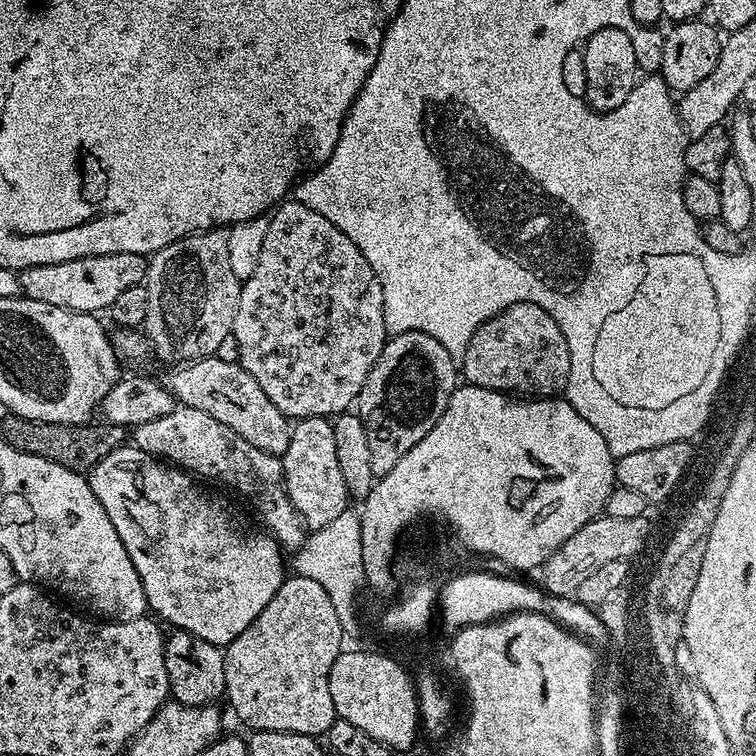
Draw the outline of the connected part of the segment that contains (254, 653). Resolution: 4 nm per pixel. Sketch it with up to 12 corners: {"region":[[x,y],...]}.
{"region":[[289,575],[223,649],[252,732],[323,737],[346,633],[330,594]]}

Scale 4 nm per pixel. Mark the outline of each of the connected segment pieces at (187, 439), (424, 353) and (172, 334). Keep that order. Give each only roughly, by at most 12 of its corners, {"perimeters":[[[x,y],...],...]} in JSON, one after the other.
{"perimeters":[[[183,406],[142,422],[135,447],[244,492],[281,549],[306,529],[281,457]],[[384,343],[355,402],[378,478],[434,430],[457,357]],[[226,235],[148,260],[142,329],[168,366],[229,343],[241,280]]]}

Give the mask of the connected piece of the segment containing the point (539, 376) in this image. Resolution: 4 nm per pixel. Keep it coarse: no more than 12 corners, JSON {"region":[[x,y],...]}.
{"region":[[517,300],[470,338],[462,376],[520,398],[567,389],[570,350]]}

